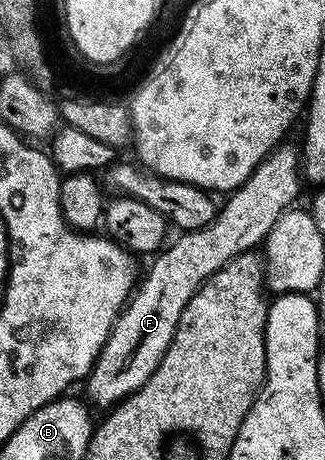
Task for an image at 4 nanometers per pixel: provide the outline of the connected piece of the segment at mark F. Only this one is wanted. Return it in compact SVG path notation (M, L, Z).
M285 141L260 162L258 169L241 187L225 198L228 200L224 204L219 204L215 218L206 228L183 232L179 236L181 239L173 238L166 249L151 260L152 268L145 275L143 272L132 298L116 318L110 337L106 345L102 345L88 374L88 395L98 406L111 409L146 385L174 337L182 309L186 309L196 290L231 259L247 251L256 251L263 244L278 217L295 204L292 202L300 195L300 183L301 148Z

